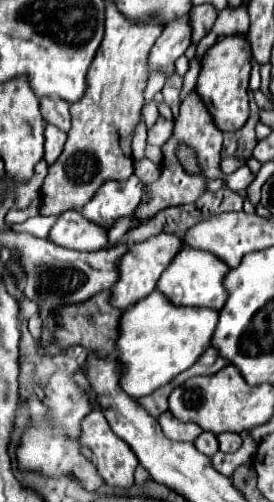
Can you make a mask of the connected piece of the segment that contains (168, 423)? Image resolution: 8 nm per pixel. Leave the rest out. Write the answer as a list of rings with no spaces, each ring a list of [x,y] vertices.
[[[166,411],[164,415],[160,415],[158,421],[162,425],[164,435],[168,439],[172,439],[172,441],[188,441],[188,443],[192,443],[202,433],[200,425],[196,425],[196,423],[182,423],[176,417],[172,417],[170,411]]]

